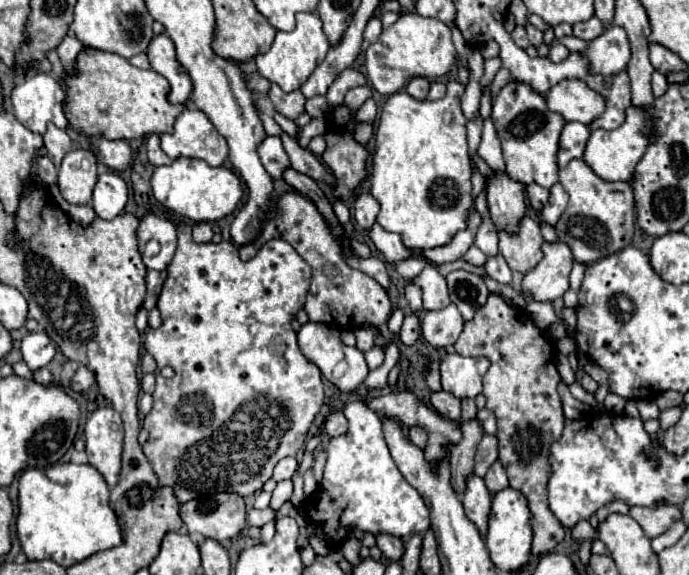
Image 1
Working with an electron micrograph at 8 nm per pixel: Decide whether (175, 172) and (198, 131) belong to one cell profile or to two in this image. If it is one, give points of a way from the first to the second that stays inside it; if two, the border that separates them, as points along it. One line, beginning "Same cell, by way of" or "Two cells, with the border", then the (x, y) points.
Two cells, with the border (173, 160), (179, 159), (180, 157), (196, 158), (203, 159), (204, 161), (206, 161), (208, 165), (210, 165), (210, 167), (223, 166)

